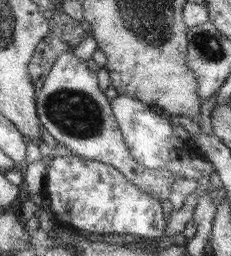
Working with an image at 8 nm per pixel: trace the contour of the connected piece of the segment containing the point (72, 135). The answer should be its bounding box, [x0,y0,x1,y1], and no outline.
[36,51,181,198]

